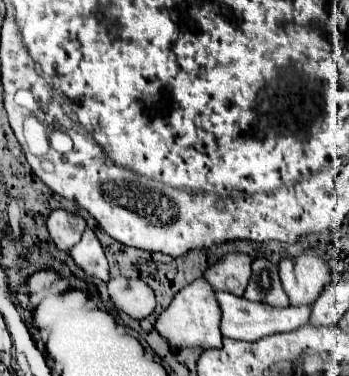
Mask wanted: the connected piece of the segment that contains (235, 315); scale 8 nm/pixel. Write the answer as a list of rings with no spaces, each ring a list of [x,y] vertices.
[[[218,293],[218,303],[222,307],[222,335],[232,337],[232,339],[244,339],[244,341],[256,341],[260,337],[272,335],[272,333],[282,333],[282,331],[294,331],[310,321],[312,305],[298,305],[298,307],[272,307],[270,303],[256,303],[246,297],[238,297],[232,293]]]

